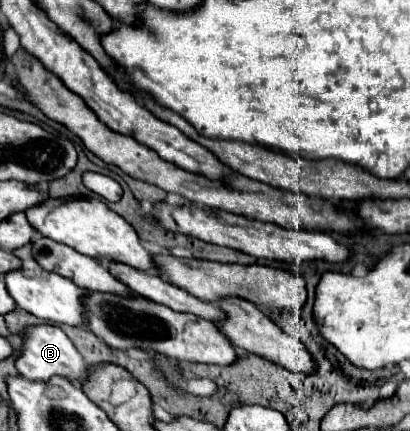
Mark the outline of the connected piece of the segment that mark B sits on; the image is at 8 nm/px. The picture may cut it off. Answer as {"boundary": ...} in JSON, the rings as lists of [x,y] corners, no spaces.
{"boundary":[[[50,324],[28,328],[24,338],[24,350],[16,360],[16,368],[26,380],[34,380],[34,382],[48,382],[52,376],[62,376],[72,384],[80,386],[88,378],[88,364],[78,354],[70,338],[58,326],[50,326]]]}

